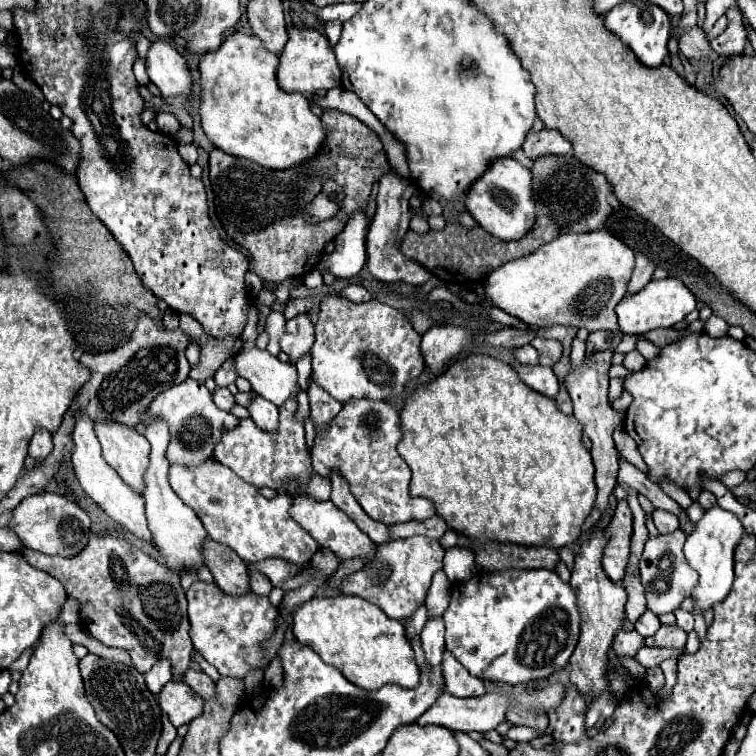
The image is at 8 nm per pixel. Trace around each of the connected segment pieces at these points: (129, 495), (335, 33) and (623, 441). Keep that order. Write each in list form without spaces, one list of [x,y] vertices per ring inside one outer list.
[[[82,413],[76,415],[76,427],[74,427],[74,451],[72,451],[72,463],[74,463],[74,471],[76,471],[76,479],[80,481],[82,489],[120,525],[124,525],[128,531],[132,531],[138,539],[146,541],[152,545],[152,535],[148,533],[148,523],[144,517],[144,499],[138,493],[132,493],[132,489],[128,489],[128,485],[124,485],[120,481],[120,477],[116,477],[116,471],[102,459],[102,449],[100,443],[96,439],[94,433],[94,423],[88,421],[88,417],[84,417]]]
[[[326,21],[326,37],[328,37],[330,45],[336,45],[340,31],[342,31],[342,21]]]
[[[620,425],[616,431],[614,431],[614,441],[616,441],[616,449],[618,453],[632,465],[636,465],[638,469],[642,469],[644,473],[648,473],[648,467],[644,463],[644,459],[640,457],[638,449],[636,449],[636,441],[624,431],[624,427]]]

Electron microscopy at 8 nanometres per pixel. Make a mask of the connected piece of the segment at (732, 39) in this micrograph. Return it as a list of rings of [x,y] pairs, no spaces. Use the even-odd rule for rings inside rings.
[[[728,9],[728,27],[726,31],[712,39],[710,45],[718,55],[736,55],[746,44],[746,30],[742,22],[742,13],[739,9]]]

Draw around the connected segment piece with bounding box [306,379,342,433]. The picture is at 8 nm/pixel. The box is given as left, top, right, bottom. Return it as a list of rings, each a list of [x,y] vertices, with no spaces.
[[[310,379],[306,393],[310,399],[310,419],[316,425],[316,433],[320,433],[336,417],[336,413],[342,409],[342,405],[328,391],[324,391],[314,379]]]

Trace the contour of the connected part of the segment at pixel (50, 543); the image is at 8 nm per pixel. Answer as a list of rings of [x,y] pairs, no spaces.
[[[36,493],[22,499],[18,507],[14,507],[12,519],[8,523],[8,529],[12,529],[18,535],[24,547],[60,557],[74,557],[86,547],[90,535],[88,527],[90,517],[86,515],[86,511],[82,511],[76,503],[56,493]]]

